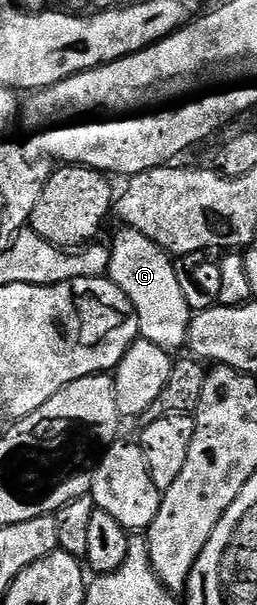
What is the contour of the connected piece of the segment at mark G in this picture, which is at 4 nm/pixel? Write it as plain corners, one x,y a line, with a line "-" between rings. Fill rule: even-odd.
122,227
111,243
108,279
127,296
137,315
140,339
155,342
165,352
177,354
189,342
189,323
194,313
189,311
187,298
179,287
174,257
164,252
151,238
143,238
133,228

